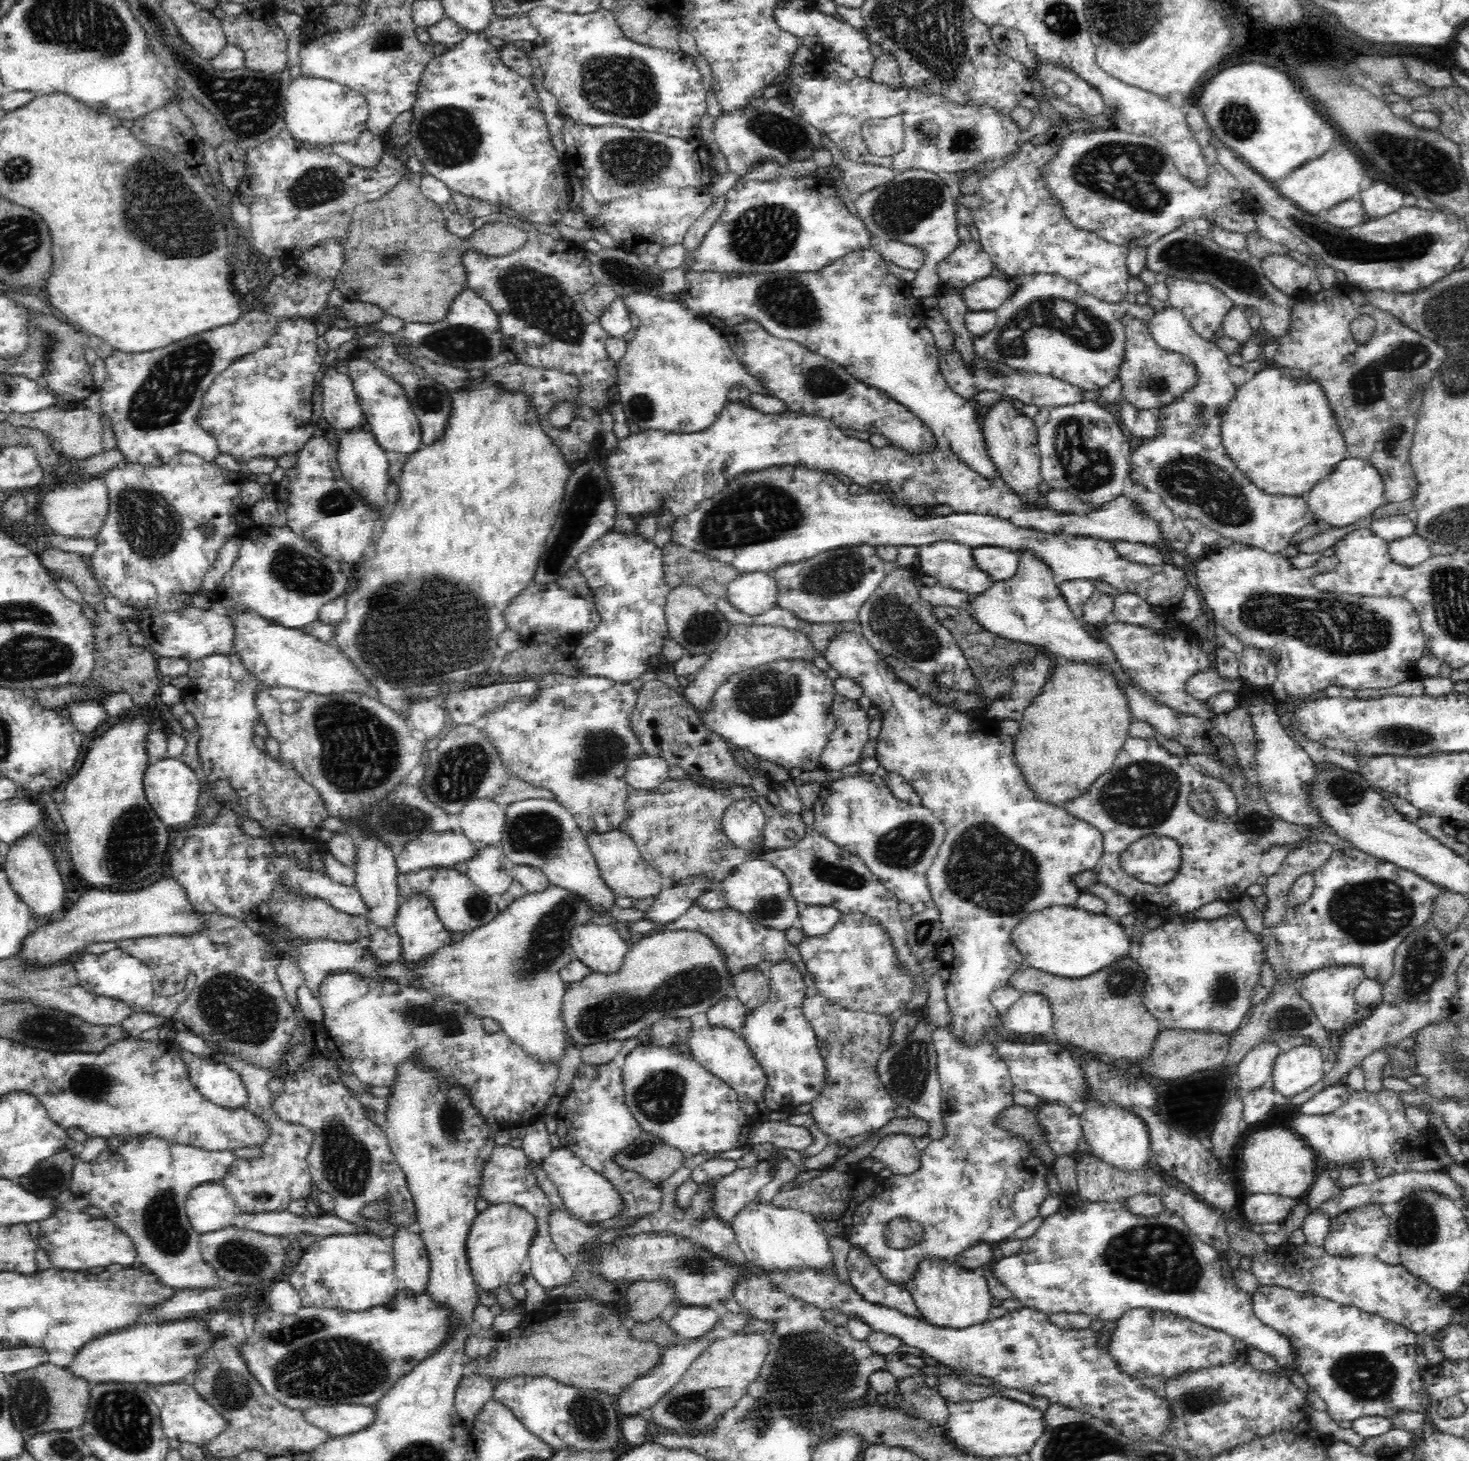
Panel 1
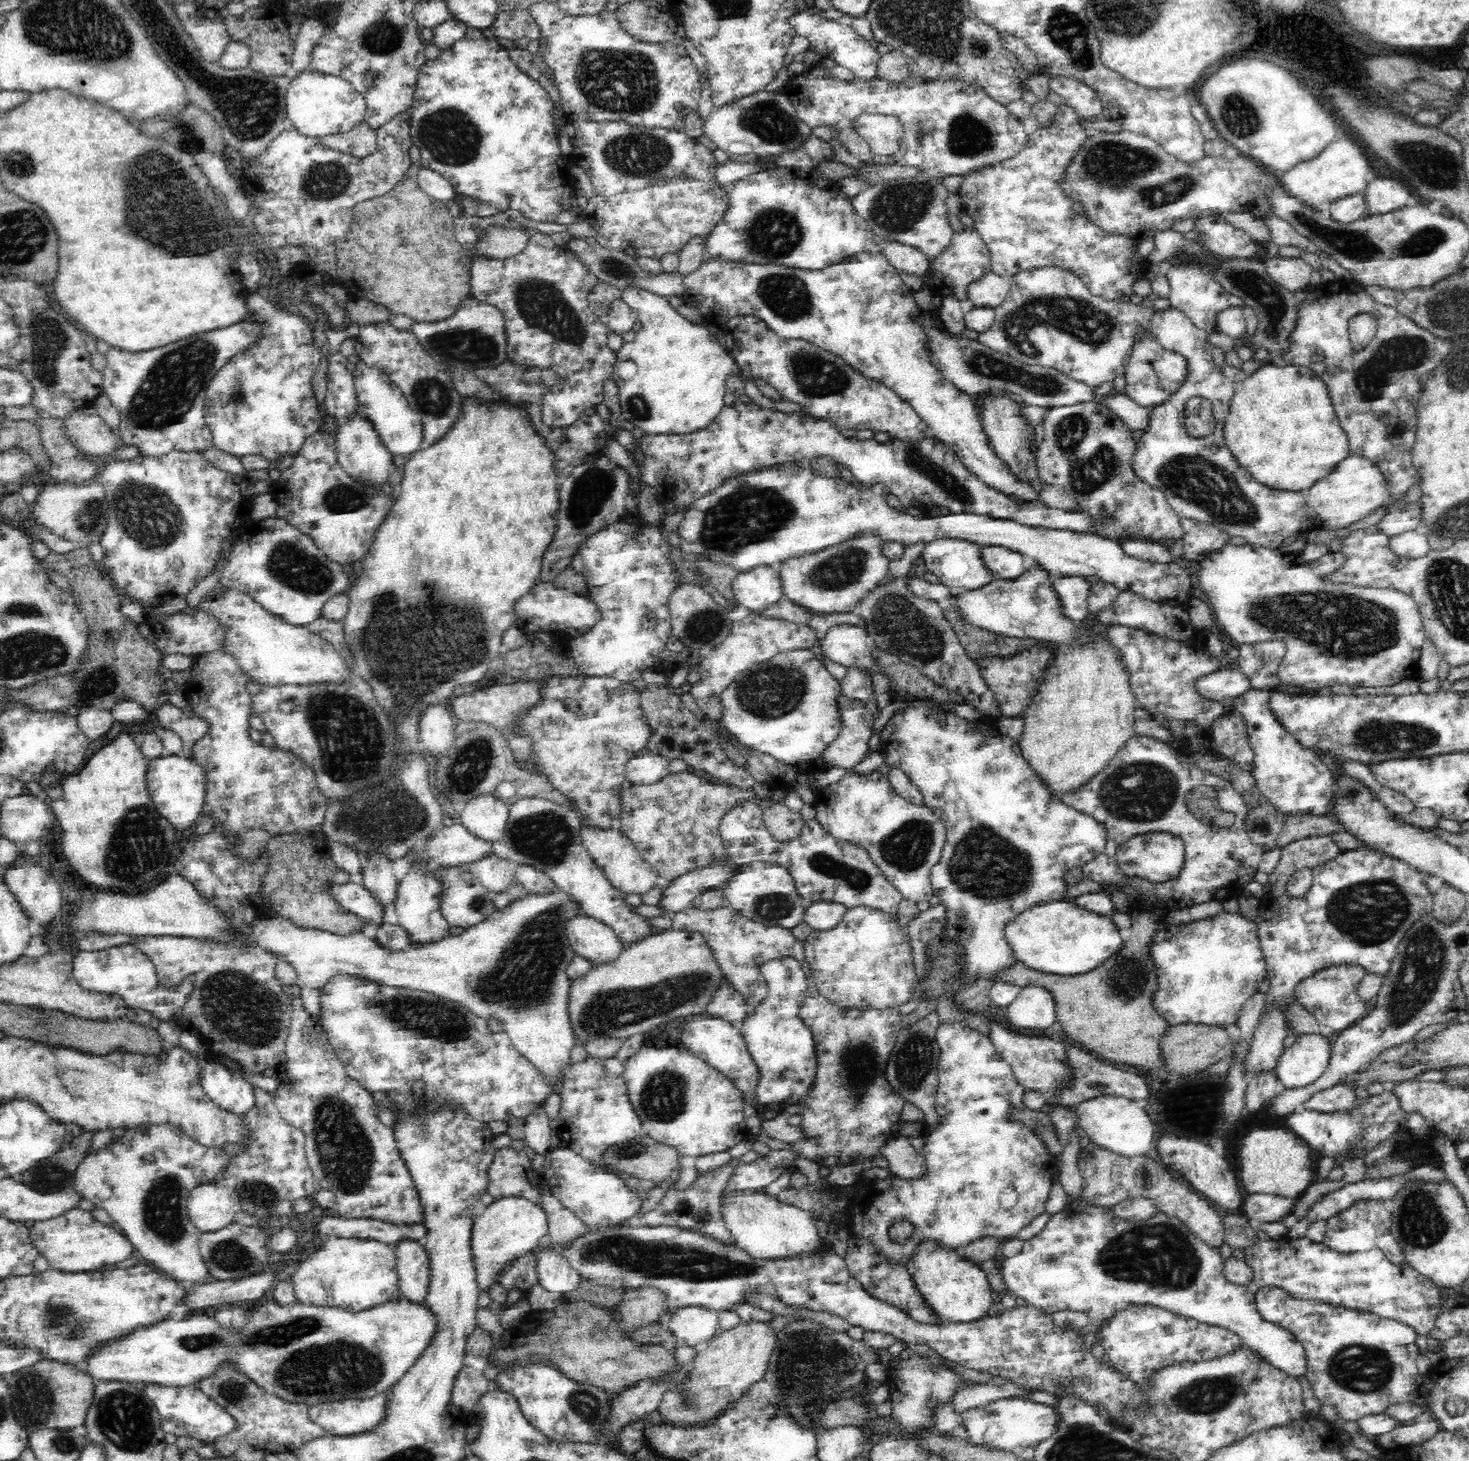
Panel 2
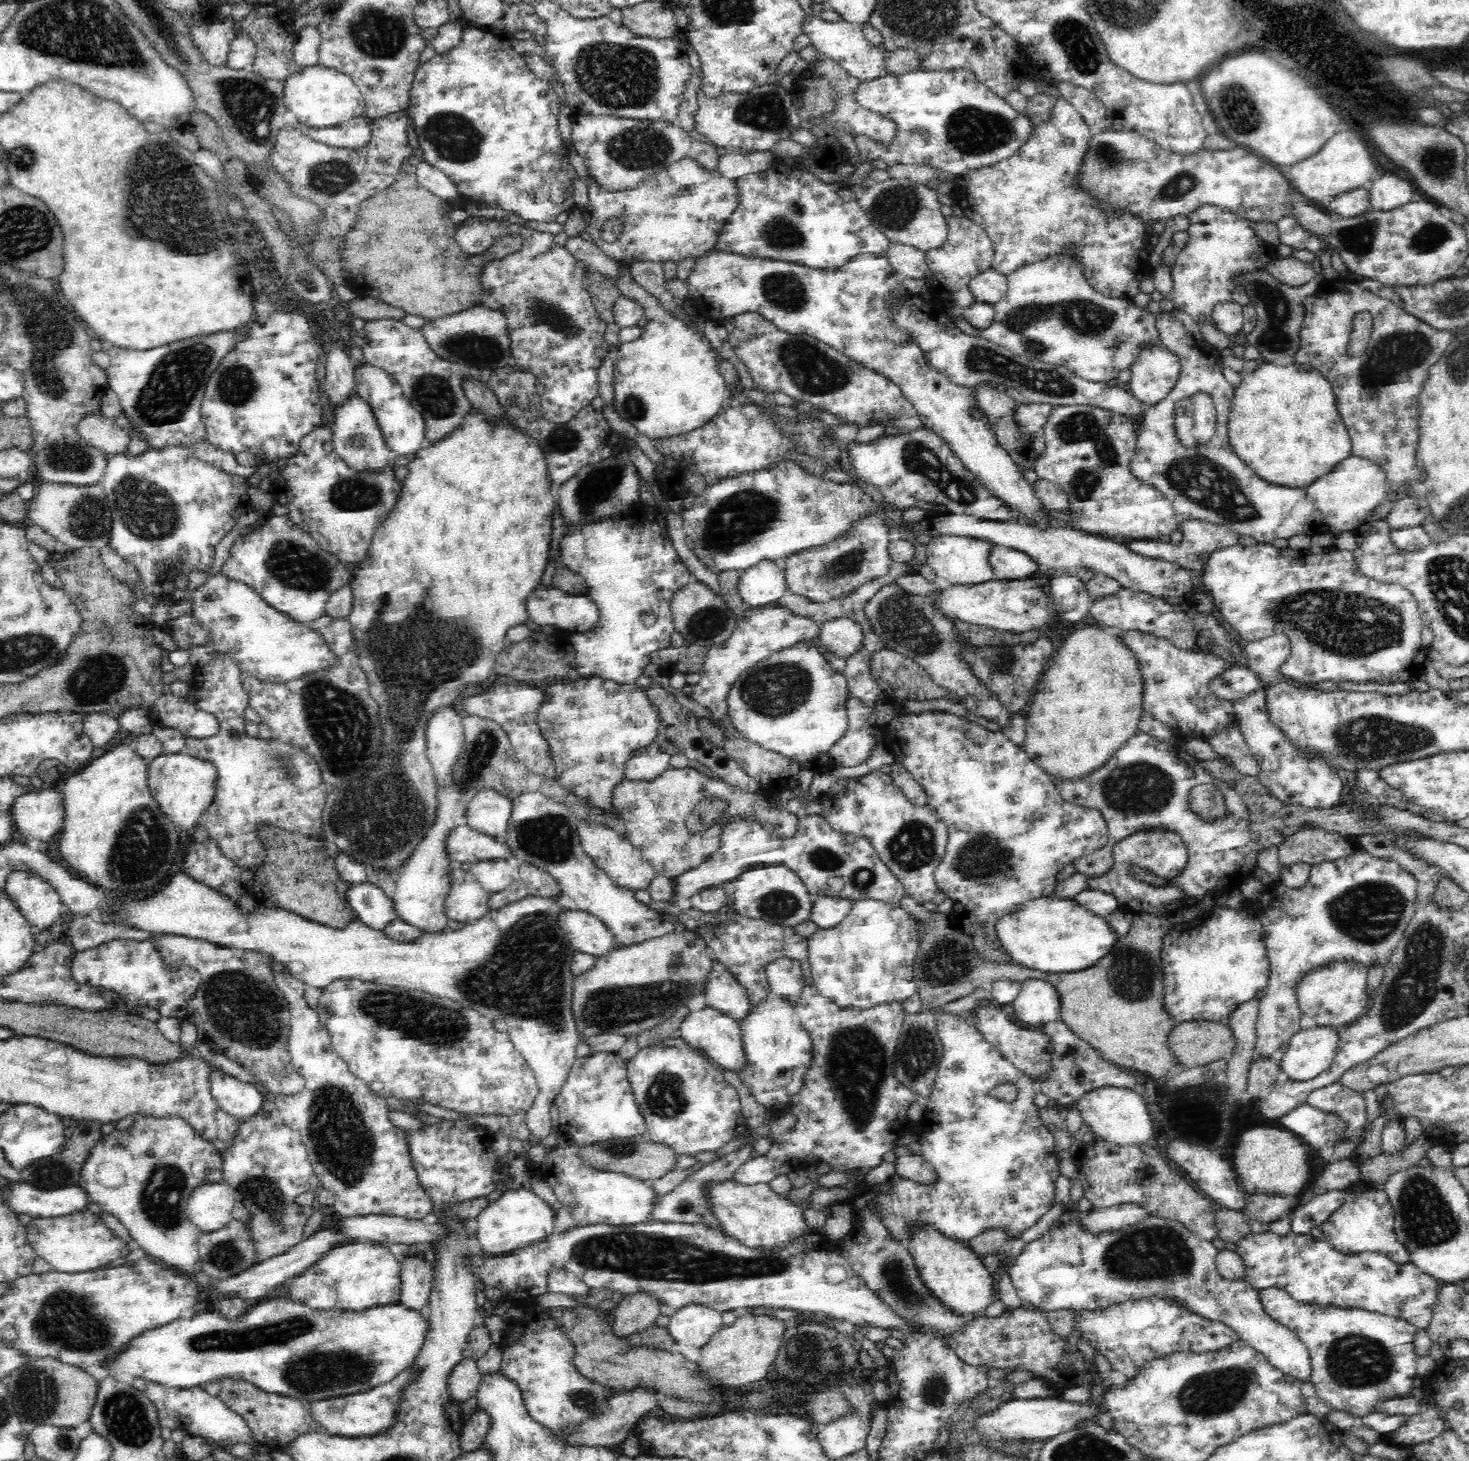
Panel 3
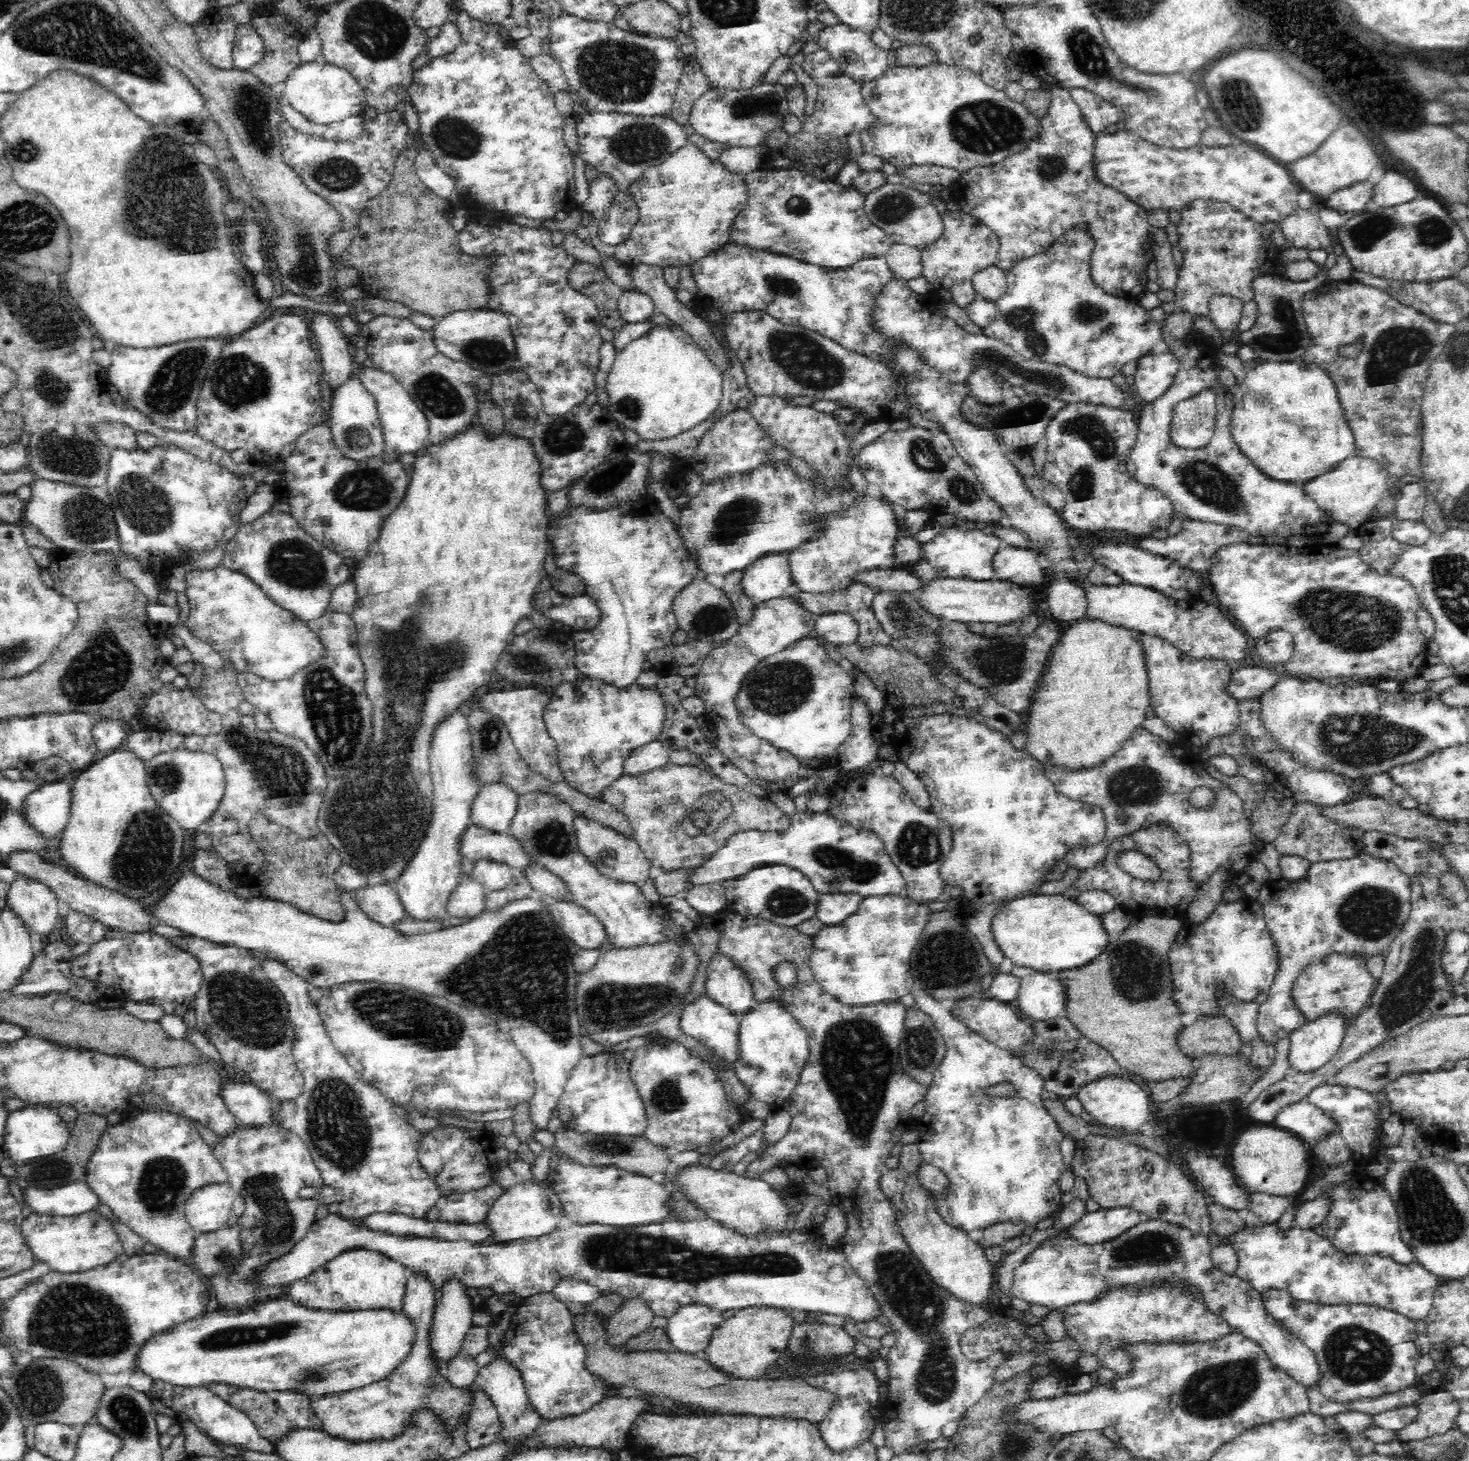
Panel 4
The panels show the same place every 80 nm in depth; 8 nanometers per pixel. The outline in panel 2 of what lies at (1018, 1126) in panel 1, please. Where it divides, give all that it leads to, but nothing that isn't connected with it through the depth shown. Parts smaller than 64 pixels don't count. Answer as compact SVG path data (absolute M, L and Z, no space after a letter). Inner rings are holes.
M1024 1108L1024 1110L1012 1110L1010 1117L1020 1119L1022 1123L1026 1123L1026 1125L1038 1131L1038 1133L1044 1137L1044 1141L1046 1141L1046 1145L1048 1145L1048 1151L1050 1151L1052 1155L1059 1156L1062 1150L1064 1150L1065 1146L1064 1143L1060 1141L1060 1137L1058 1137L1056 1123L1052 1121L1052 1115L1050 1115L1048 1111Z

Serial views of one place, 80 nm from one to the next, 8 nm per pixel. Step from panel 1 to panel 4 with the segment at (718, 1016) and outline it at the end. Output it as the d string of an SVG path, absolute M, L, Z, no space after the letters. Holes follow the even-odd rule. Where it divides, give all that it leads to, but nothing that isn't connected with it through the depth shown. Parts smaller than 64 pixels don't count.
M717 951L713 954L706 973L705 990L708 997L737 1015L752 1008L756 1002L754 987L736 959Z

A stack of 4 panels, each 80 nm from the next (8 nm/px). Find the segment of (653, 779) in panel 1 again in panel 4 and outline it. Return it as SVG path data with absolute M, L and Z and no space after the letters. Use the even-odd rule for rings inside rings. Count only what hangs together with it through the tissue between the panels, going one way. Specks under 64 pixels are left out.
M660 739L632 750L623 764L623 774L639 775L669 763L670 746Z

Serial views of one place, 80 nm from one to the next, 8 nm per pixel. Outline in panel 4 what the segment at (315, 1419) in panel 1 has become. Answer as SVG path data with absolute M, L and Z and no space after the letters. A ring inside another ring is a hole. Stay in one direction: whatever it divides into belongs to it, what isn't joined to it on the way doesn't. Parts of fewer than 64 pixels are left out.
M412 1272L407 1275L406 1286L402 1313L410 1319L415 1328L408 1354L390 1374L386 1375L386 1378L354 1390L309 1396L312 1409L322 1421L322 1429L330 1436L354 1443L390 1441L404 1434L412 1424L412 1418L424 1412L430 1412L435 1416L448 1437L454 1436L460 1422L468 1423L472 1406L475 1406L475 1391L473 1388L456 1387L448 1380L442 1373L441 1363L430 1341L438 1302L437 1292L424 1275Z

